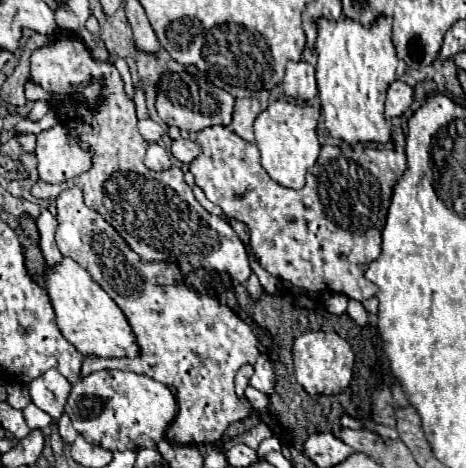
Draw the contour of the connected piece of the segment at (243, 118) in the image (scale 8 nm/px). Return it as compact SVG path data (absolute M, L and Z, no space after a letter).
M237 98L229 130L233 130L237 136L241 136L247 142L253 142L253 120L257 118L259 112L261 108L255 98Z

